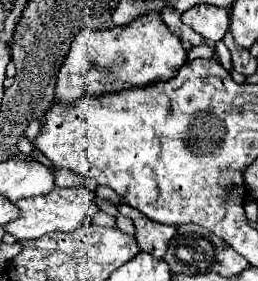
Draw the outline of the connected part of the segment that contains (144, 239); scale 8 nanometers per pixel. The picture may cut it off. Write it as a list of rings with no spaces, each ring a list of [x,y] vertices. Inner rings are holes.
[[[121,204],[117,208],[123,216],[129,216],[135,224],[135,238],[143,252],[149,252],[157,258],[163,258],[163,252],[167,252],[169,240],[175,236],[175,226],[165,226],[159,222],[149,220],[145,214],[139,214],[137,210],[131,210],[131,206]]]

